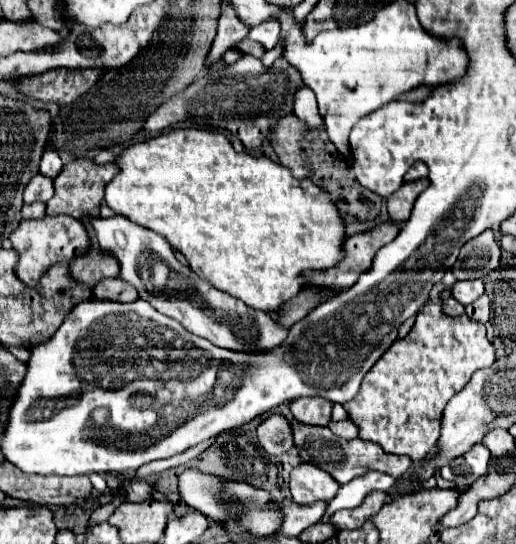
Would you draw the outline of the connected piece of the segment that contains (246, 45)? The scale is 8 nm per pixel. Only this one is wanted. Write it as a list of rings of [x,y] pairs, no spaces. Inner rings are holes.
[[[244,38],[240,44],[236,44],[236,48],[238,50],[242,50],[244,54],[252,54],[252,56],[256,56],[256,58],[262,58],[266,52],[260,48],[260,44],[256,44],[254,40],[250,40],[250,38]]]

